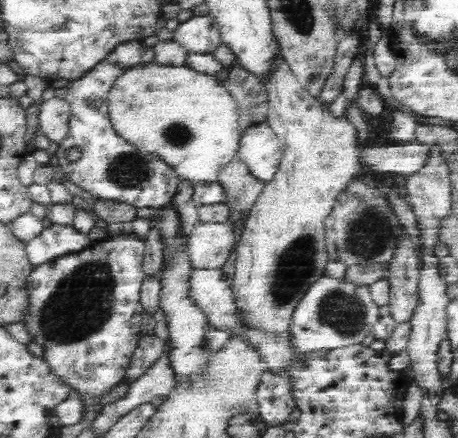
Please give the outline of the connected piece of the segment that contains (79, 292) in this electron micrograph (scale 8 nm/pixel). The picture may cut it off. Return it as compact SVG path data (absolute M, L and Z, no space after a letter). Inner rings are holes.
M134 233L118 236L111 235L104 242L93 244L93 247L89 251L91 251L91 255L83 255L80 252L73 253L73 255L57 257L52 261L34 266L29 277L27 277L27 289L30 301L29 311L27 311L27 315L23 317L22 321L30 335L30 341L41 345L42 352L44 353L42 358L50 365L52 372L59 377L63 377L62 380L68 383L82 397L83 415L85 414L85 408L97 402L106 392L109 392L124 381L125 369L127 369L135 347L137 347L137 341L141 337L141 315L144 313L142 303L140 302L140 287L141 283L143 283L143 277L145 277L144 269L142 268L145 252L144 241L141 241Z

